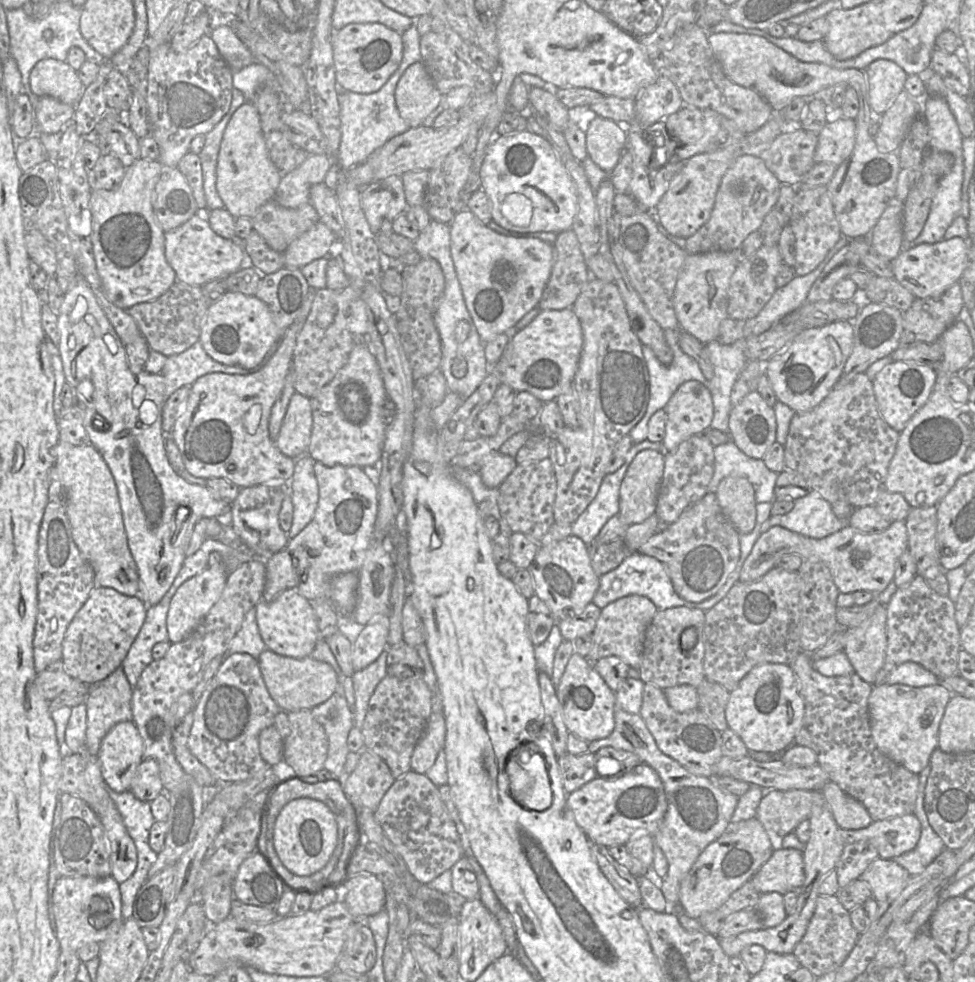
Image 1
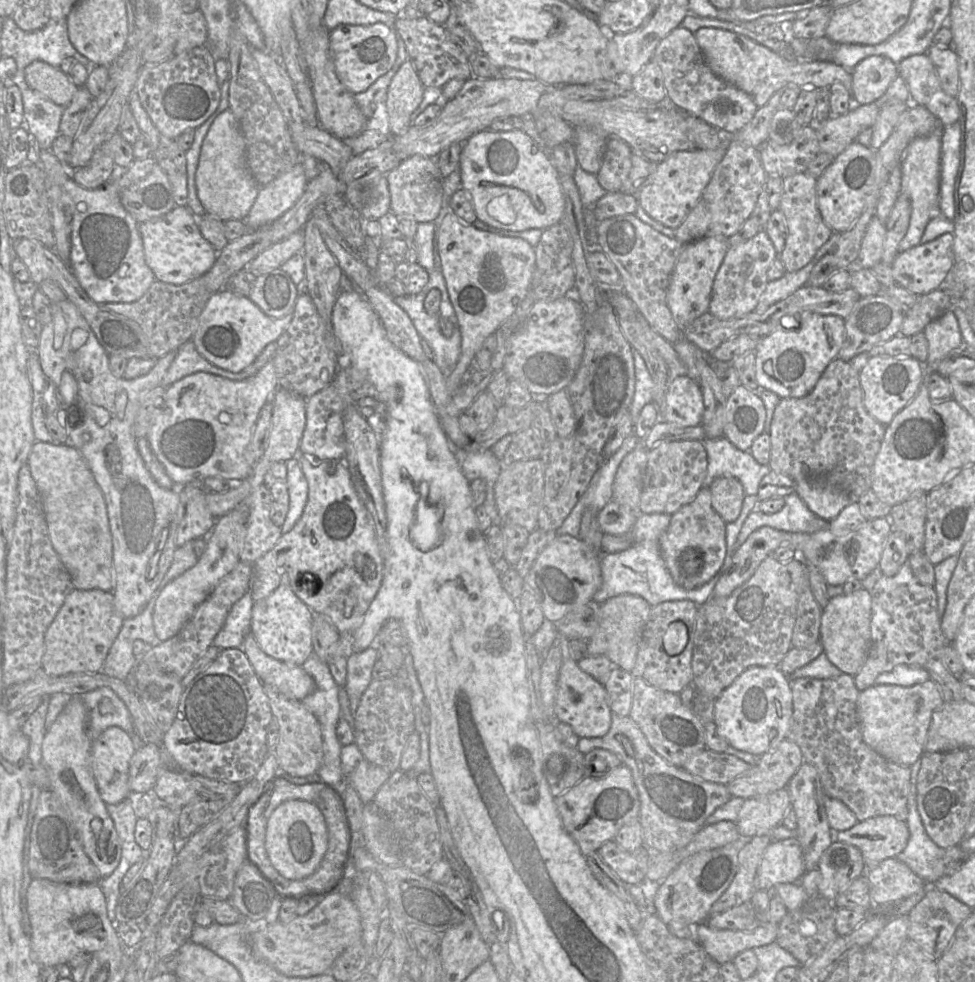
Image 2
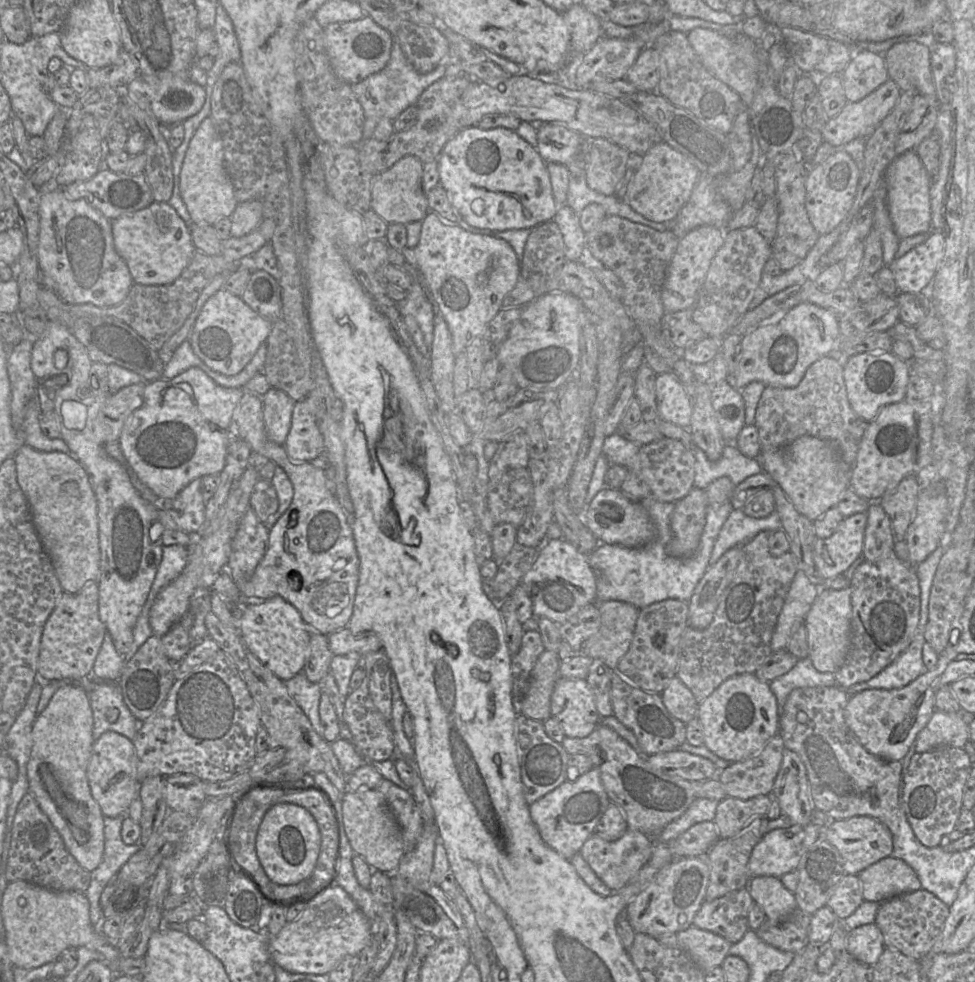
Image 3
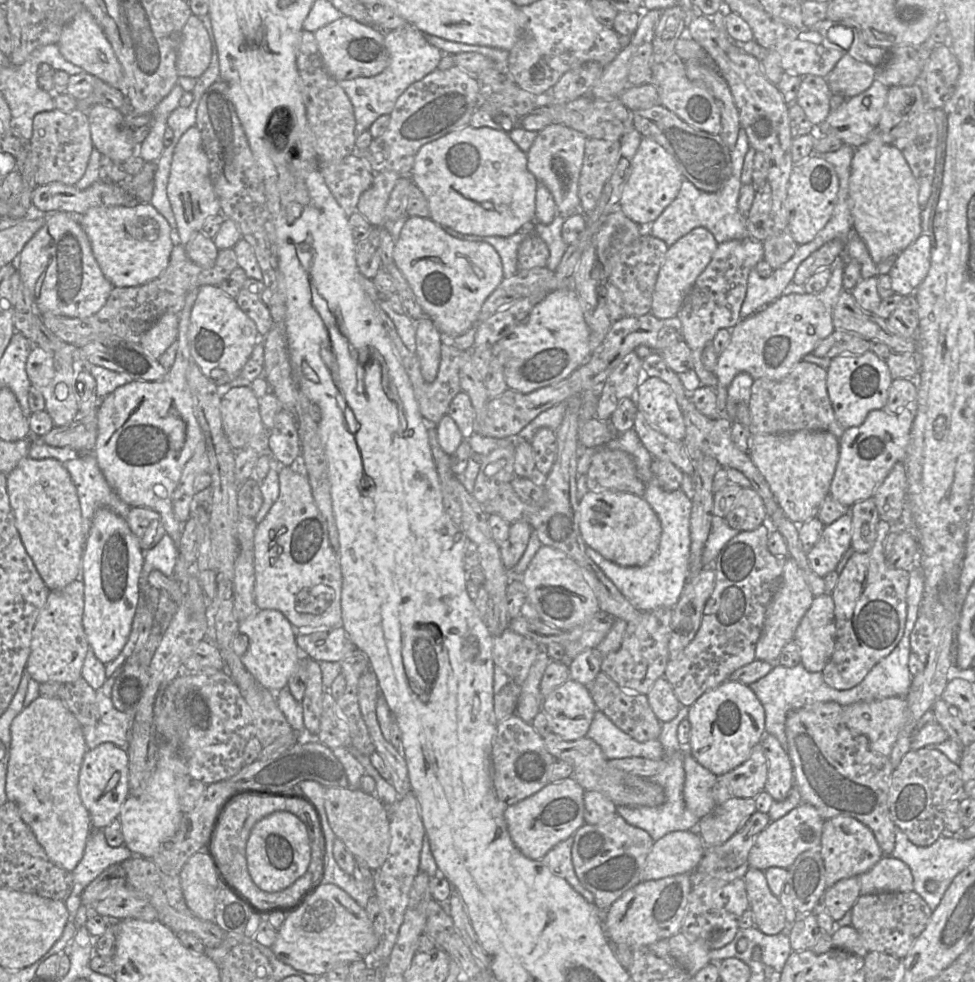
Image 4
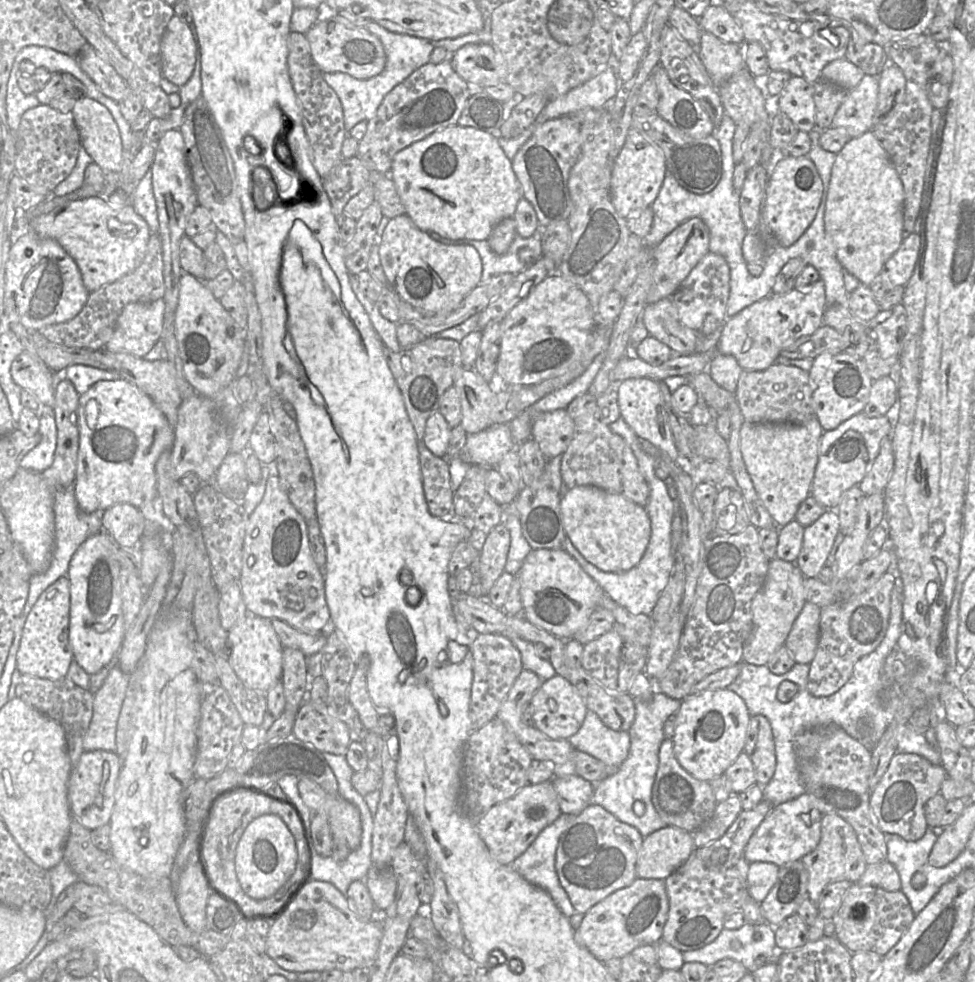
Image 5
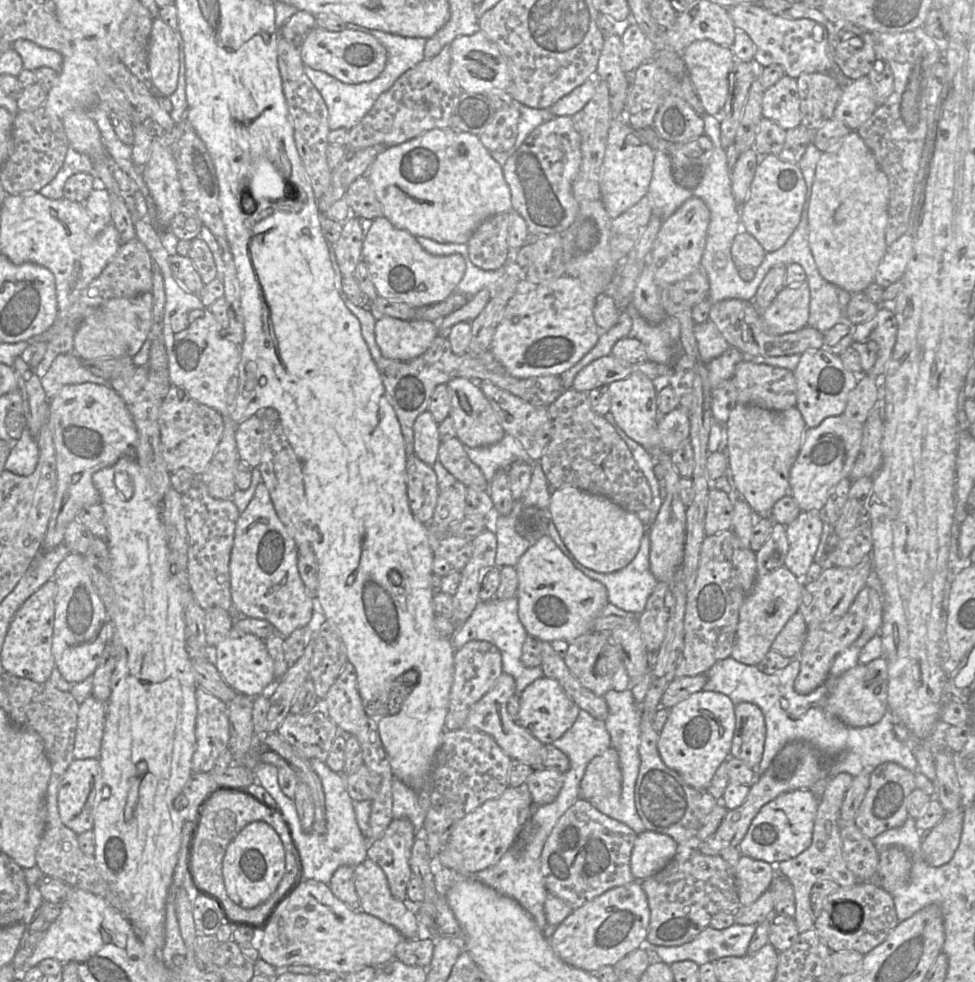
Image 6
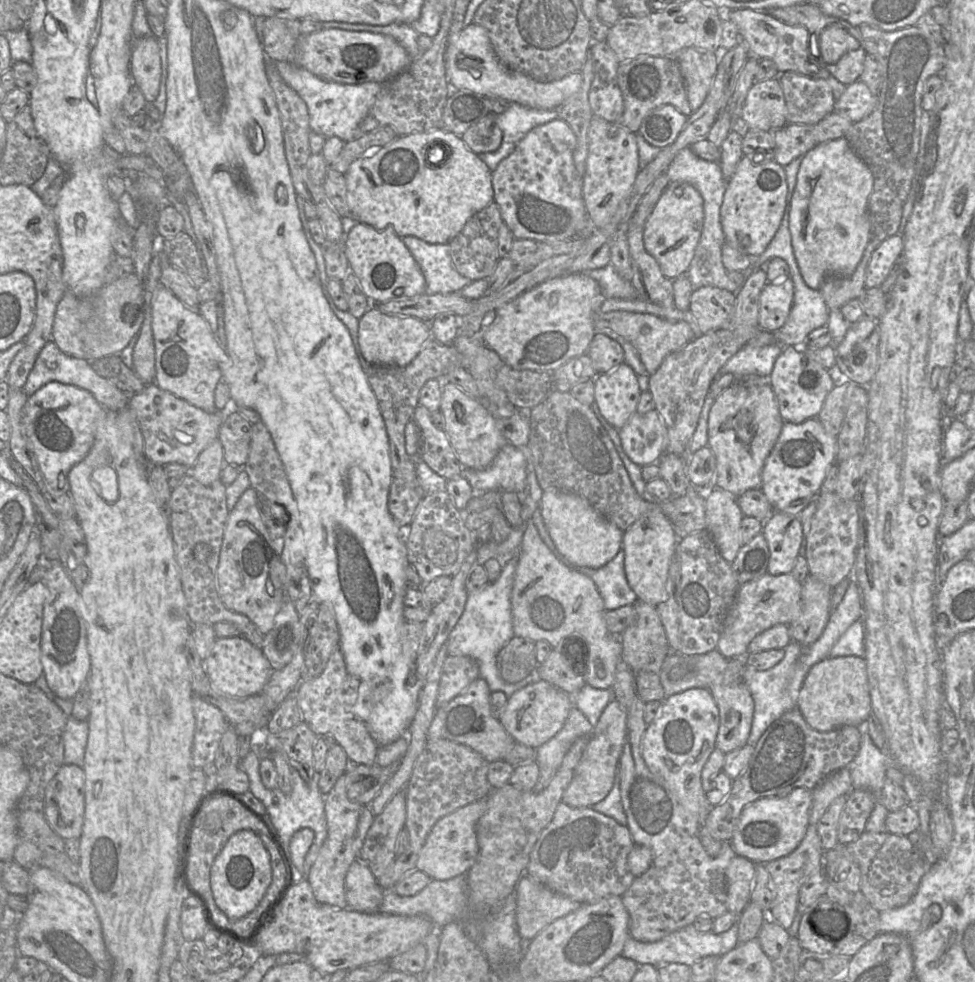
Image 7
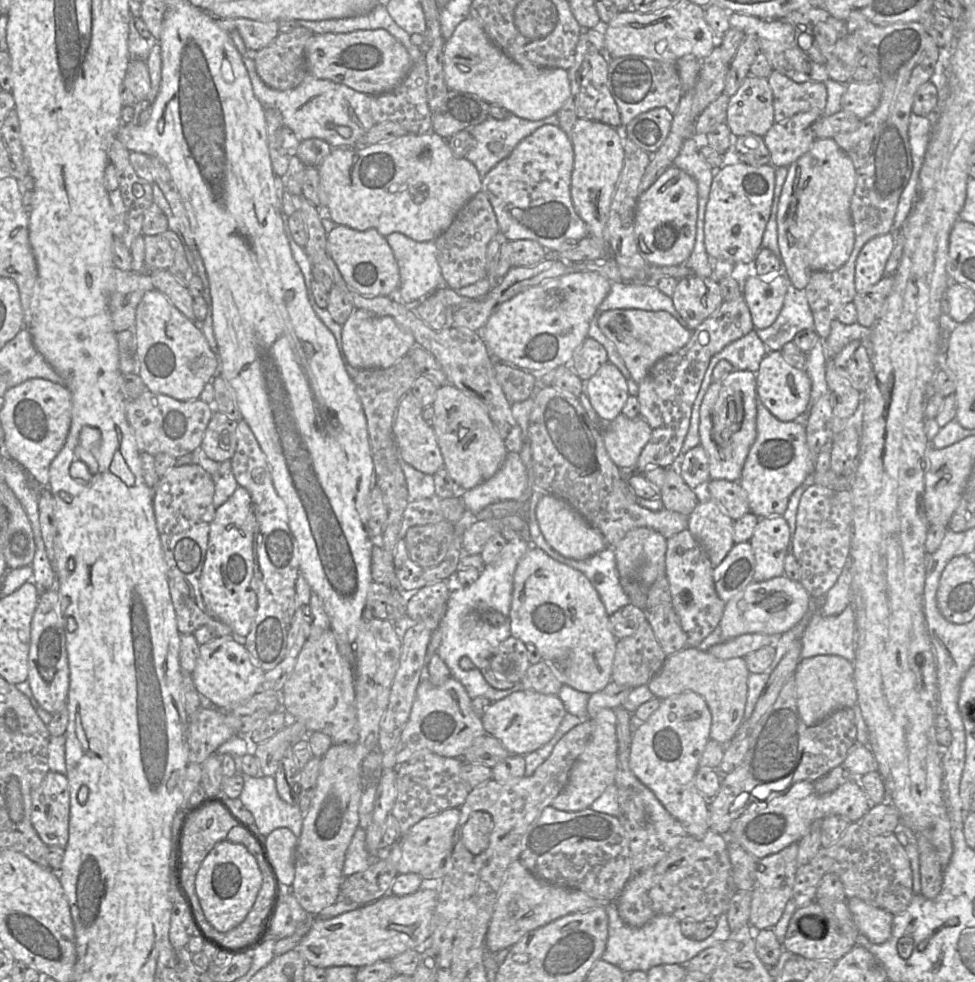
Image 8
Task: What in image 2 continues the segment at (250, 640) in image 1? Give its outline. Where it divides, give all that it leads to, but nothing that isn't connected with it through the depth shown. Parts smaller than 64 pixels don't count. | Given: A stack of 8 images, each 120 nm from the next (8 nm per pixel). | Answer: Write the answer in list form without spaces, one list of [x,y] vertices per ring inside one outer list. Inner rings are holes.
[[[247,593],[231,607],[222,629],[213,641],[220,650],[242,647],[245,636],[250,632],[253,602]]]

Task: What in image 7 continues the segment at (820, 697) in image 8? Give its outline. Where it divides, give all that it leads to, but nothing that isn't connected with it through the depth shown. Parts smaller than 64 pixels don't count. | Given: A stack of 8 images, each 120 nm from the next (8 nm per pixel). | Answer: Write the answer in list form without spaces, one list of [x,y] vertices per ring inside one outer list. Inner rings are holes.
[[[828,657],[812,666],[799,693],[798,708],[807,723],[818,731],[827,732],[845,725],[861,725],[872,715],[867,665],[864,657]]]

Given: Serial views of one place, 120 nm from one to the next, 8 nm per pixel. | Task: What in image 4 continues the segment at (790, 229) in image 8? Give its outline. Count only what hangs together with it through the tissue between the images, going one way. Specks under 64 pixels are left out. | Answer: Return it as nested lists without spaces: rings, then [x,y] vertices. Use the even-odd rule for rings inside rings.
[[[867,141],[855,148],[849,176],[849,207],[852,228],[866,245],[868,253],[876,265],[888,258],[896,257],[913,244],[923,233],[921,212],[918,202],[918,183],[903,154],[893,145]]]

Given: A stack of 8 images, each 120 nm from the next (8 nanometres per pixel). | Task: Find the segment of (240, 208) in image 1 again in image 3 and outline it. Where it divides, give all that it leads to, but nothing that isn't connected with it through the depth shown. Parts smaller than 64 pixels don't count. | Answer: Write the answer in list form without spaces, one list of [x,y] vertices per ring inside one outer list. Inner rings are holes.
[[[207,117],[189,143],[179,180],[180,194],[194,225],[213,225],[219,219],[231,217],[238,206],[223,157],[222,140],[211,118]]]

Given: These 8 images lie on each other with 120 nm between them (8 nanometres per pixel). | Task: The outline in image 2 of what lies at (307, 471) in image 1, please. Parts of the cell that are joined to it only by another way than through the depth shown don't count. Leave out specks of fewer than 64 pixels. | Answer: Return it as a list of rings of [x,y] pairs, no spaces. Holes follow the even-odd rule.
[[[299,459],[286,462],[287,477],[285,483],[289,494],[289,509],[281,532],[285,534],[293,529],[300,519],[308,499],[308,483],[302,472]]]

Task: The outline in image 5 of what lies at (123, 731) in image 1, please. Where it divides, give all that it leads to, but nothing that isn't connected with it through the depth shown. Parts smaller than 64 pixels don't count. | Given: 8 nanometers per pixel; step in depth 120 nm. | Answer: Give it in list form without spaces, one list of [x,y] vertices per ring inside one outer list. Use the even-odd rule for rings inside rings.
[[[94,750],[84,752],[72,769],[68,781],[68,801],[74,820],[89,830],[109,823],[115,803],[115,791],[121,767],[116,752]]]

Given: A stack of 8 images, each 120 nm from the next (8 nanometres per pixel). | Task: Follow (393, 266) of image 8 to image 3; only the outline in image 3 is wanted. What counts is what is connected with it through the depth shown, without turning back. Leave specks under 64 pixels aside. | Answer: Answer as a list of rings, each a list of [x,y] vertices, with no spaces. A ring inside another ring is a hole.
[[[429,211],[421,221],[420,239],[414,251],[415,267],[426,295],[436,303],[451,333],[455,356],[475,338],[482,338],[487,325],[502,310],[507,293],[516,285],[521,263],[505,240],[471,233],[452,221]]]

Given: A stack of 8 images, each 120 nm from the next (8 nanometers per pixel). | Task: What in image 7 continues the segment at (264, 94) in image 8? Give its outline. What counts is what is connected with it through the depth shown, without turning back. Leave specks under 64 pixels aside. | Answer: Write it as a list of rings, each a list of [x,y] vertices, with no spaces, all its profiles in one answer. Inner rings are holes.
[[[266,57],[266,72],[268,65],[275,65],[283,80],[305,101],[308,108],[309,125],[312,133],[325,135],[326,137],[335,136],[344,142],[350,141],[356,137],[361,122],[375,103],[384,84],[379,82],[368,82],[352,85],[327,81],[319,78],[298,64],[293,64],[288,61],[274,62]]]

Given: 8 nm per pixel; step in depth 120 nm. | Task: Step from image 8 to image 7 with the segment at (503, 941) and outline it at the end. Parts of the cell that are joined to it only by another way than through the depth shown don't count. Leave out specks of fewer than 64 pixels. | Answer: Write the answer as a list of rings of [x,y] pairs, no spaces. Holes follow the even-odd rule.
[[[527,873],[518,880],[514,894],[517,931],[521,939],[527,941],[554,920],[582,906],[580,902],[551,890]]]

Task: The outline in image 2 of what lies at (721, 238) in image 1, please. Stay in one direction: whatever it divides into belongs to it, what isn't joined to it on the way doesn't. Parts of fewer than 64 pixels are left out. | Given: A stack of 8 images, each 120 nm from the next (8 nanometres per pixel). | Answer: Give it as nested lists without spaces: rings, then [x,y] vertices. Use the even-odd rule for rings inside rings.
[[[726,136],[726,153],[715,168],[697,205],[683,223],[674,230],[676,240],[682,244],[705,237],[730,238],[751,217],[758,197],[765,189],[768,175],[762,166],[758,150],[733,141],[731,137]]]

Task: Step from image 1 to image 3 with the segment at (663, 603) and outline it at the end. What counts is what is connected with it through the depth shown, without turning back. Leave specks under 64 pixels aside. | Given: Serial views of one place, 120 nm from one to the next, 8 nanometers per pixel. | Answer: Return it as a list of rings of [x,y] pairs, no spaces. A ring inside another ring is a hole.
[[[646,497],[641,503],[647,510],[655,530],[655,539],[637,548],[617,544],[601,544],[588,556],[597,579],[597,603],[611,600],[630,603],[643,609],[653,603],[667,599],[688,602],[709,566],[709,559],[718,534],[734,510],[729,502],[719,507],[709,505],[706,509],[706,523],[696,552],[687,558],[675,558],[666,552],[671,539],[671,517],[676,506],[673,502],[661,502]]]

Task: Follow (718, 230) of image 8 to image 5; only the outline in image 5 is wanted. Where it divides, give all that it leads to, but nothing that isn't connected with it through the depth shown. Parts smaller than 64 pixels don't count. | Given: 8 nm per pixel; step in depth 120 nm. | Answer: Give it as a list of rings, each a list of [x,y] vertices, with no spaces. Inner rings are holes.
[[[806,156],[782,157],[768,176],[761,222],[775,234],[781,247],[794,244],[813,222],[823,195],[823,183],[815,164]]]

